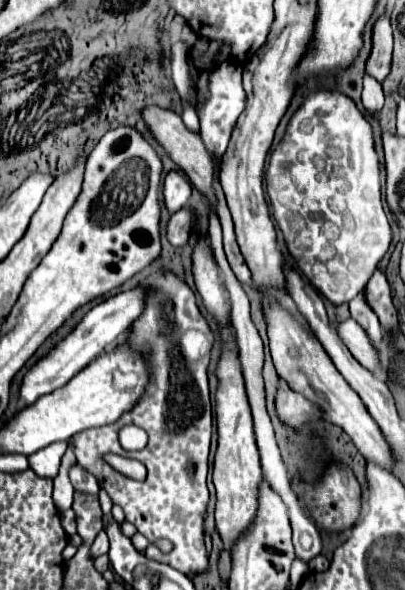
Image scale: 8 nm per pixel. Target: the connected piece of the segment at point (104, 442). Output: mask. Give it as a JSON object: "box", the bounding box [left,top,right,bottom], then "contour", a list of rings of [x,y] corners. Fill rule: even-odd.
{"box":[69,274,215,574],"contour":[[[161,274],[143,282],[153,282],[157,290],[153,290],[153,298],[149,298],[145,314],[133,322],[129,338],[133,338],[133,342],[153,342],[153,366],[157,366],[153,386],[149,386],[149,394],[141,398],[135,410],[125,414],[121,422],[101,426],[101,430],[85,430],[75,434],[69,442],[77,456],[77,464],[97,478],[99,486],[109,494],[113,504],[123,508],[127,522],[131,522],[149,540],[149,548],[145,550],[147,558],[169,564],[183,574],[205,572],[209,562],[203,514],[209,504],[207,472],[213,432],[207,368],[215,336],[197,306],[193,290],[183,280],[173,274]],[[129,424],[139,426],[149,434],[147,446],[139,452],[127,452],[119,444],[119,430]],[[103,452],[141,460],[147,466],[147,480],[137,482],[119,474],[99,458]],[[161,538],[167,538],[173,544],[169,554],[157,548],[155,542]]]}

